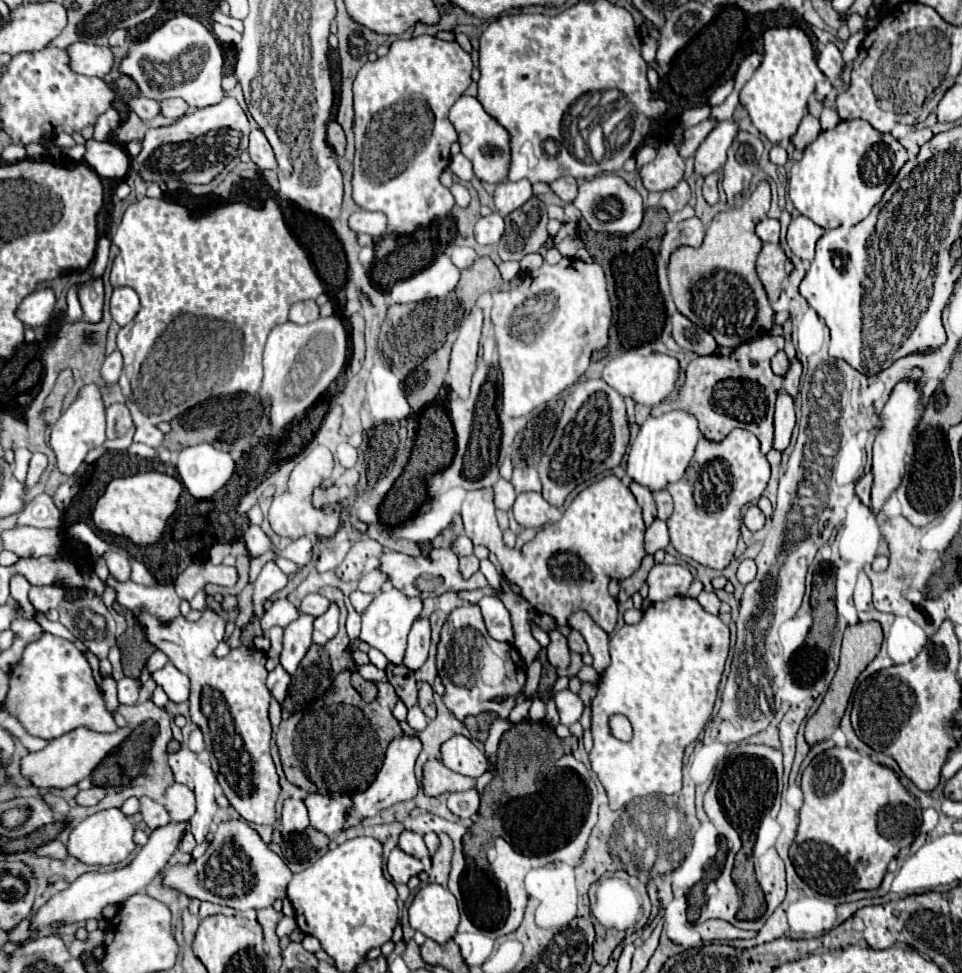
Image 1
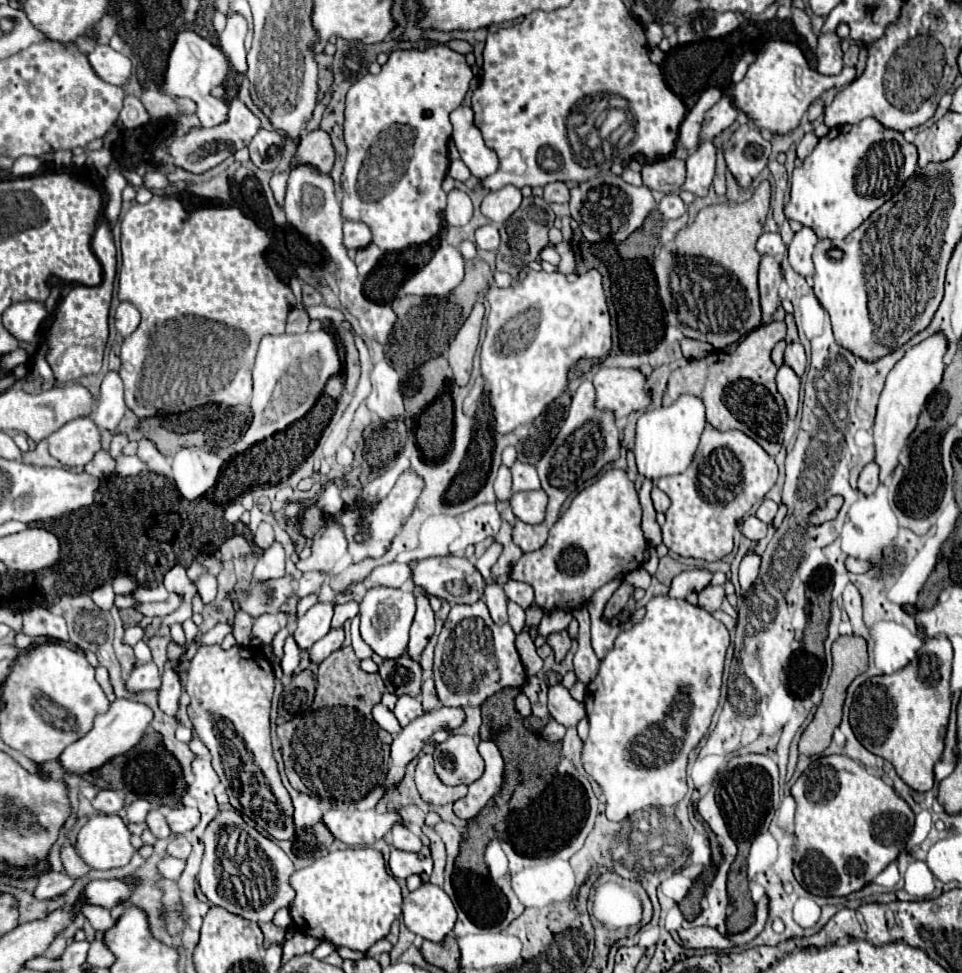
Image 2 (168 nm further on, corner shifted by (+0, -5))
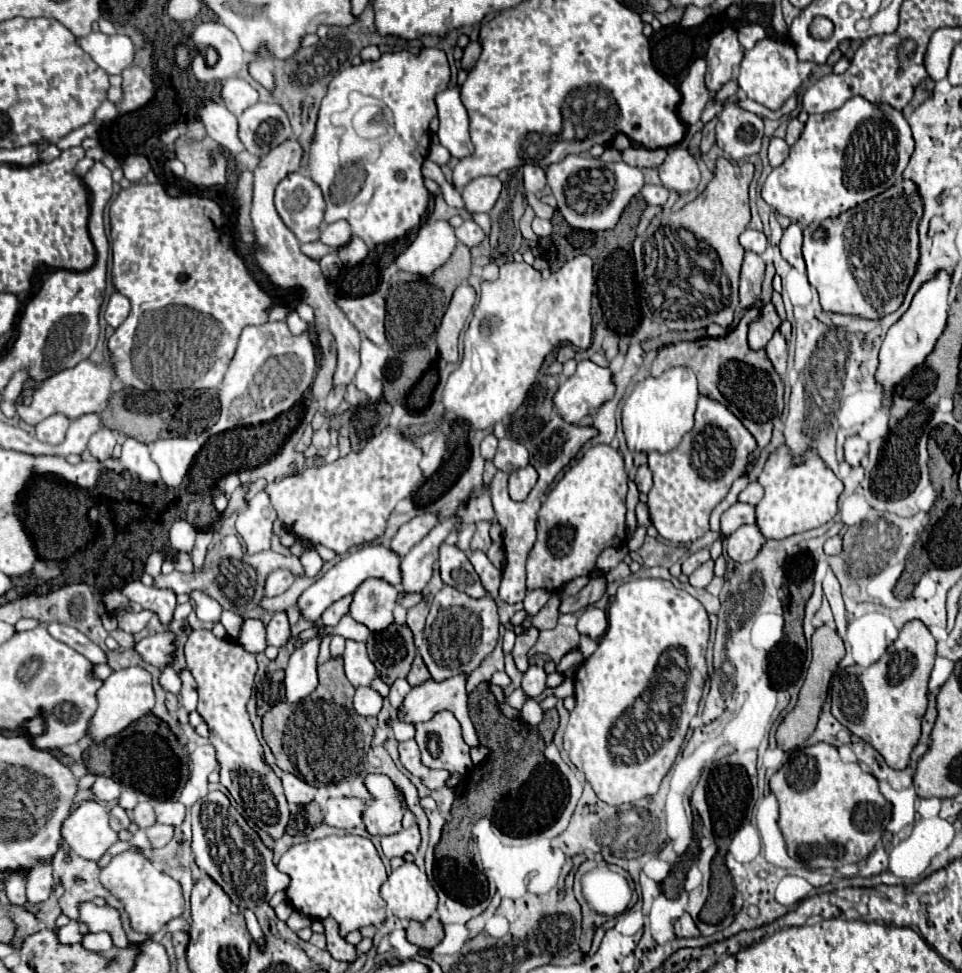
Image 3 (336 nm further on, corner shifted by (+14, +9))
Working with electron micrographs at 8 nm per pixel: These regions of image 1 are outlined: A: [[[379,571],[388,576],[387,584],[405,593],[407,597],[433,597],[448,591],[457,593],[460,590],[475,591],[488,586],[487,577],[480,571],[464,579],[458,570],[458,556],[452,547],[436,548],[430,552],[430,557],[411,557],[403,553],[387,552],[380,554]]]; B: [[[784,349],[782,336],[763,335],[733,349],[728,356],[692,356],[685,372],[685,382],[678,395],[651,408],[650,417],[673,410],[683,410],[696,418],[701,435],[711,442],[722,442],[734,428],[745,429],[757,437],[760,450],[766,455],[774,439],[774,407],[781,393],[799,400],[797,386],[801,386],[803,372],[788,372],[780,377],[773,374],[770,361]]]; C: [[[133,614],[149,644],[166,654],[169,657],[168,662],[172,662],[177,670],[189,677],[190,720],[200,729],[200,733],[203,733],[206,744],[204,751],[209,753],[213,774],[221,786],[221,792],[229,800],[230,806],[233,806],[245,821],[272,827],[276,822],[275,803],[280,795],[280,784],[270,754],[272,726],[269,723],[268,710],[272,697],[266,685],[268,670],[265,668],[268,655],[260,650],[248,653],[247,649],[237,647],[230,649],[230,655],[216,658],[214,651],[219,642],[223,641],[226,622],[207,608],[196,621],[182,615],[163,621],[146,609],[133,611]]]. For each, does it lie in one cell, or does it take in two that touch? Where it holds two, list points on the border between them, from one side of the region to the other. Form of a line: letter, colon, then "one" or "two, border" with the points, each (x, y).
A: one
B: one
C: one

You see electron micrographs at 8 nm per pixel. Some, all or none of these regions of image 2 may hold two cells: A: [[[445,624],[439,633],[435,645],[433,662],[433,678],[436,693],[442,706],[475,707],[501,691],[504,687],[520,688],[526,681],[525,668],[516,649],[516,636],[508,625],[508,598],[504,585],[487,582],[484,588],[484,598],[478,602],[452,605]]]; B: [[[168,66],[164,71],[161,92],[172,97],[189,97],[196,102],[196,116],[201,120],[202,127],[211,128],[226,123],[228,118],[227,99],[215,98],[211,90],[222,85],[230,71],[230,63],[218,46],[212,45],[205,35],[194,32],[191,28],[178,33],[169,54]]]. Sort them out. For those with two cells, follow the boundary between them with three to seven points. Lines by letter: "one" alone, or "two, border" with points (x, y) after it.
A: two, border (483, 598), (490, 617), (498, 624), (507, 624)
B: one

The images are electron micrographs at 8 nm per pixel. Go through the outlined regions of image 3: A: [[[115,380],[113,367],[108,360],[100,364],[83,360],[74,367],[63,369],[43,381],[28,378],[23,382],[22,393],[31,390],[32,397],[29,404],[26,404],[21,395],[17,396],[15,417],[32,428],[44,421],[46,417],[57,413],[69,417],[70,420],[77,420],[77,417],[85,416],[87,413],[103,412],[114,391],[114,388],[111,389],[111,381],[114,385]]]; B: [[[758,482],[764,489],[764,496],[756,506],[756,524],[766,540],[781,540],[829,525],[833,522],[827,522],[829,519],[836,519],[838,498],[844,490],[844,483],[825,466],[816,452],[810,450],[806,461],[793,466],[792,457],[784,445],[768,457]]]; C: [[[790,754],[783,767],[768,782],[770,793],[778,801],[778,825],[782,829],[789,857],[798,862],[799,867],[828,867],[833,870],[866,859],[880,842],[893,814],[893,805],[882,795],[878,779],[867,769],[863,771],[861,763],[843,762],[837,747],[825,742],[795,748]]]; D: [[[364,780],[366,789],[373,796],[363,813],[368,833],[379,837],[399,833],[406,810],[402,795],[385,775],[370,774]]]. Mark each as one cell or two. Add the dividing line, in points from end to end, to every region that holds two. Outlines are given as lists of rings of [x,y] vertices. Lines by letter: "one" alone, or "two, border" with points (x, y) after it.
A: one
B: one
C: one
D: one

